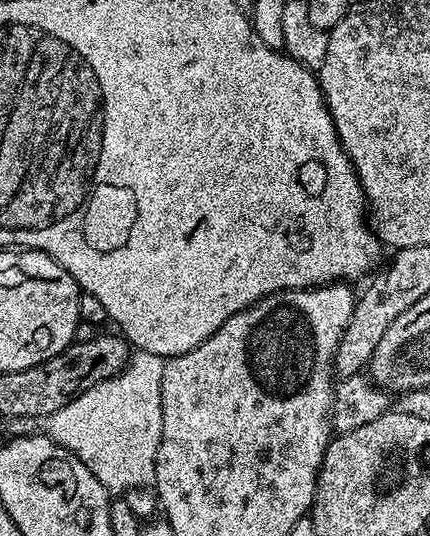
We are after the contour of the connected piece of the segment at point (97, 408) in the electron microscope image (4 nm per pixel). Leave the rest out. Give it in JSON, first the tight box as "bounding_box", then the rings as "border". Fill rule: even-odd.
{"bounding_box":[43,353,165,495],"border":[[[153,353],[131,354],[128,365],[117,377],[106,379],[90,391],[78,395],[58,411],[43,418],[43,436],[54,443],[66,447],[88,470],[102,483],[109,494],[123,495],[129,489],[143,489],[151,486],[156,480],[156,456],[162,439],[162,371],[165,358]]]}

